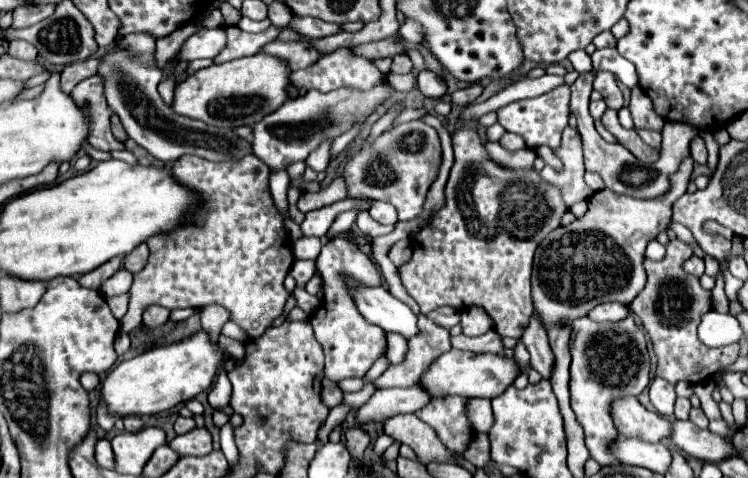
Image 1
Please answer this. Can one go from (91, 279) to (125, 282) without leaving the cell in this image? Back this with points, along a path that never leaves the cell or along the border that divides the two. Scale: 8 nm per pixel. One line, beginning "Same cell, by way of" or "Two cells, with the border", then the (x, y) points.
Two cells, with the border (100, 291), (101, 284), (103, 284), (103, 282), (105, 282), (105, 280), (108, 280), (111, 276), (114, 276), (115, 272), (118, 272), (123, 266)

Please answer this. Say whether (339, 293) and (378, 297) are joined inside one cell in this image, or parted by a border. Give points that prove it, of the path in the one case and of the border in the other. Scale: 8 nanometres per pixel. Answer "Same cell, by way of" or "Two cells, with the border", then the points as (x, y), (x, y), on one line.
Two cells, with the border (381, 285), (369, 288), (360, 286), (348, 278), (348, 285), (352, 289), (352, 295), (359, 312), (371, 324), (380, 326), (387, 333)

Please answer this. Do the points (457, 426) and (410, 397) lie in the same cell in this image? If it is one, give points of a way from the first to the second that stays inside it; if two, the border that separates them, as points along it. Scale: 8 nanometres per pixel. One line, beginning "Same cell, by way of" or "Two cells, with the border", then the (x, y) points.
Two cells, with the border (415, 413), (418, 412), (421, 408), (424, 408), (432, 399)

